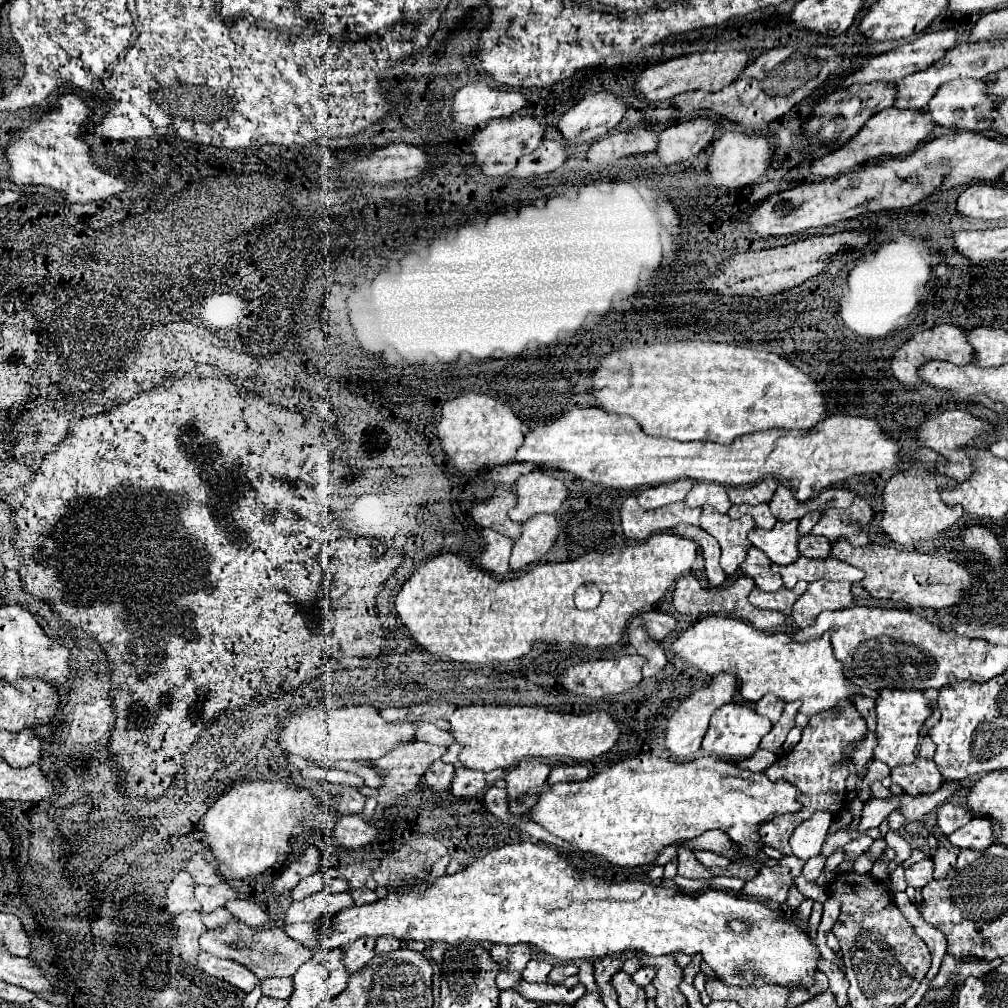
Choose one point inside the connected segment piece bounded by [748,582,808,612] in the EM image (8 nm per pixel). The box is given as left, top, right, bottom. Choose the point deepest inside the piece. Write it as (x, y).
(782, 600)

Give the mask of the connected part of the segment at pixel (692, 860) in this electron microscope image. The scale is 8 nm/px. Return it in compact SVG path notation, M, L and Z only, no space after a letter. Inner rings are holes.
M682 844L676 846L678 850L678 874L686 876L686 878L710 878L712 874L696 860L694 852L684 848Z

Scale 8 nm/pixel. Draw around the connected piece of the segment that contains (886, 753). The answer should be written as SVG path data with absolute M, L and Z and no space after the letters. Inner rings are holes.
M888 688L880 690L876 698L878 746L874 748L874 758L882 760L890 768L912 762L916 758L920 730L924 728L924 722L930 714L932 714L930 700L924 696L922 690L888 690Z

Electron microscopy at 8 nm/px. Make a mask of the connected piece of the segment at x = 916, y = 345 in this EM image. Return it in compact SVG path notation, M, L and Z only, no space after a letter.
M938 324L930 330L924 330L924 332L918 332L914 334L910 340L906 340L900 350L894 354L892 362L890 362L890 368L892 368L892 374L898 382L902 384L914 384L918 382L918 366L922 362L926 362L926 358L934 358L934 360L946 360L946 362L952 362L952 364L958 364L958 366L964 366L964 364L970 364L970 358L972 358L972 352L970 350L970 344L966 342L966 334L964 330L952 326L952 324Z

